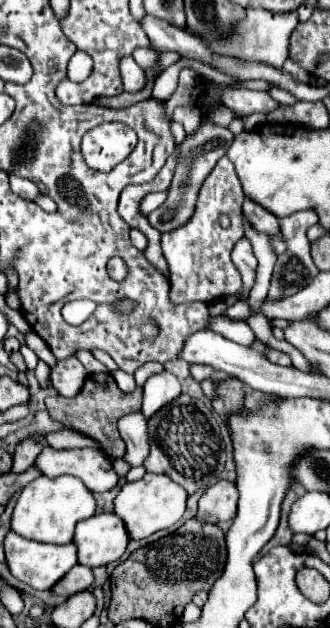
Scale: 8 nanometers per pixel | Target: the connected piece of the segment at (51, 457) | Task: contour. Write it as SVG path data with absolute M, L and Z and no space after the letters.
M33 435L43 443L43 453L37 457L37 467L47 477L59 475L73 475L79 477L89 491L111 491L119 475L113 469L113 459L107 457L97 447L83 447L83 449L53 449L45 443L43 435Z

